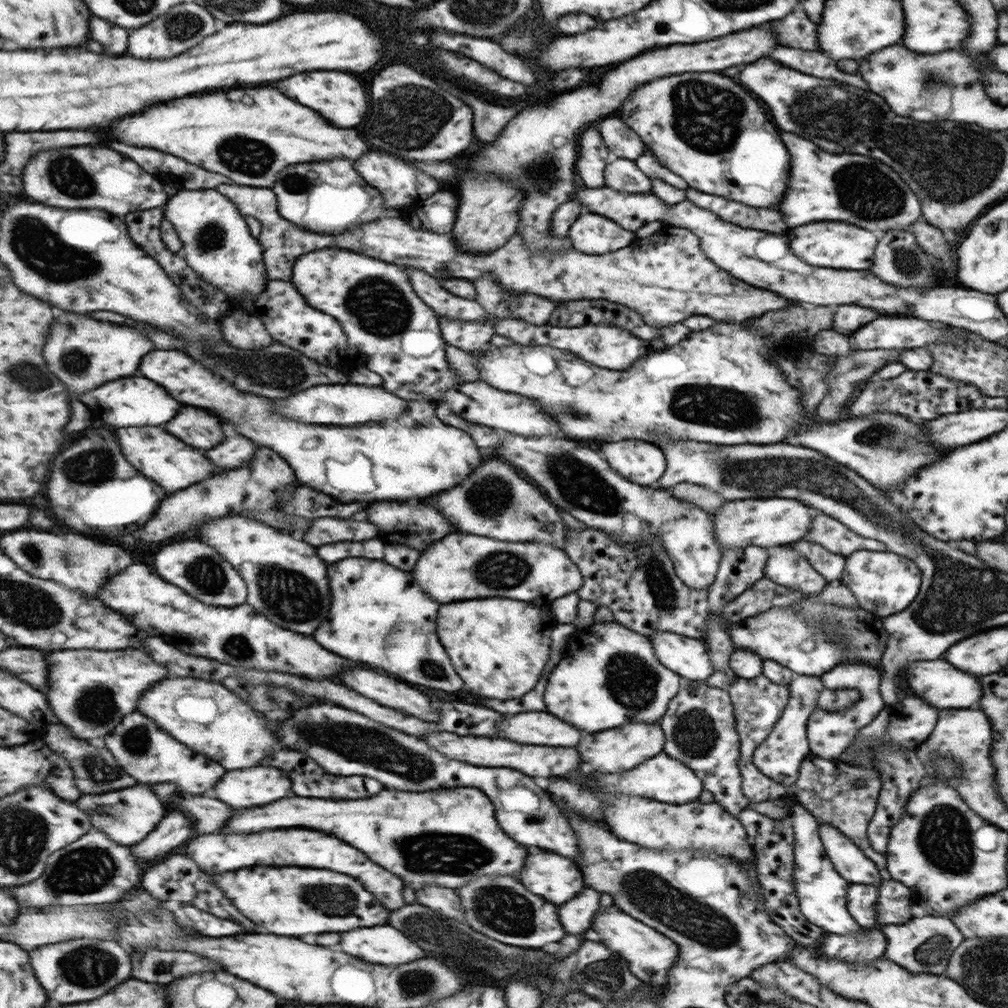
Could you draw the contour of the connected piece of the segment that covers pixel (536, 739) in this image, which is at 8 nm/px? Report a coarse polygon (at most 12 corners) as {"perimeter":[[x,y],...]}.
{"perimeter":[[545,712],[505,718],[519,744],[575,746],[581,732]]}

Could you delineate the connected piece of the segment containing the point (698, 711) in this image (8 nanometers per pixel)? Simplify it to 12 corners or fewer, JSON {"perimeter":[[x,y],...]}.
{"perimeter":[[681,683],[657,720],[662,751],[736,818],[783,819],[784,798],[751,804],[726,689]]}

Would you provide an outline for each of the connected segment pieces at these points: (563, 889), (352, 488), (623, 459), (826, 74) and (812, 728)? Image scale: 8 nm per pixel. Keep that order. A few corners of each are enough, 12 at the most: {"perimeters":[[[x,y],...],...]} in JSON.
{"perimeters":[[[531,848],[518,876],[563,904],[586,885],[571,859]],[[179,350],[139,368],[298,480],[361,500],[429,498],[484,459],[408,401],[399,419],[297,422]],[[607,442],[599,453],[619,476],[645,487],[666,470],[657,444]],[[779,46],[769,58],[811,76],[867,90],[859,74],[839,71],[819,51]],[[843,661],[824,688],[855,690],[848,707],[807,717],[809,754],[838,760],[883,709],[877,665]]]}

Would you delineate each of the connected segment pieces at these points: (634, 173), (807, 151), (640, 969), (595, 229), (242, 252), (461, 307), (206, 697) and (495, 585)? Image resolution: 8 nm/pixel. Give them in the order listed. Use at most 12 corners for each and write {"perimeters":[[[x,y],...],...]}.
{"perimeters":[[[610,158],[604,186],[651,193],[651,180],[631,160]],[[789,132],[789,228],[906,230],[918,198],[880,160]],[[607,900],[590,928],[639,980],[665,984],[678,945]],[[583,212],[569,226],[573,250],[607,255],[635,234]],[[217,190],[163,206],[189,266],[233,296],[266,291],[264,240]],[[404,267],[419,296],[438,316],[476,321],[479,302],[452,295],[443,280]],[[165,678],[137,711],[227,770],[281,742],[227,687]],[[452,533],[413,570],[441,604],[547,607],[582,586],[561,550]]]}

